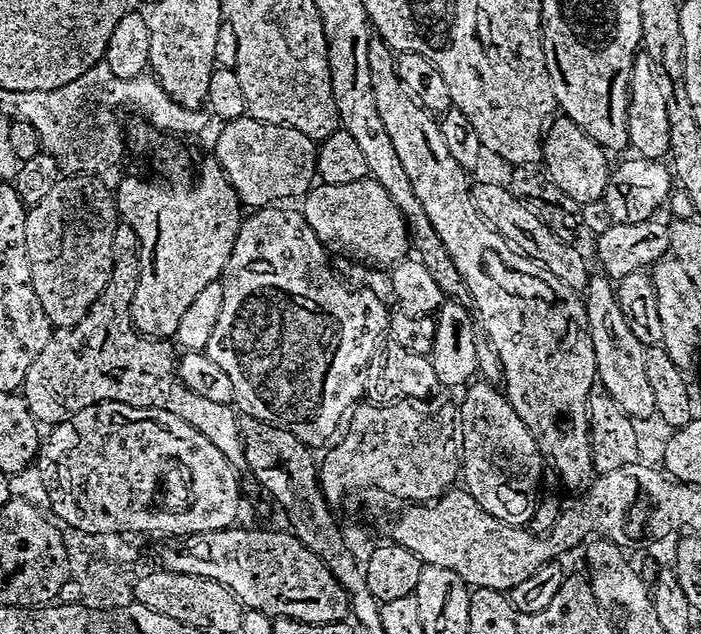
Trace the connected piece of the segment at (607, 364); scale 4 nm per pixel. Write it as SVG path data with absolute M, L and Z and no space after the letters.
M603 274L588 277L588 287L583 293L584 309L588 319L588 329L594 346L594 362L598 383L606 386L610 398L622 406L627 416L637 422L653 419L656 416L654 389L646 375L646 354L648 348L635 336L632 321L622 314L620 299L616 296L613 281Z

